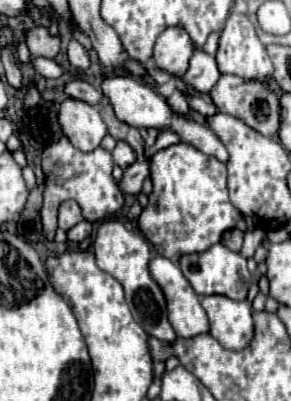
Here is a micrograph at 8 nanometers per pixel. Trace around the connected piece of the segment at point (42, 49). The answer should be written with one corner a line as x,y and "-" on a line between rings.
36,26
28,30
28,40
26,40
30,54
36,58
54,58
60,50
60,38
52,38
48,34
48,28

